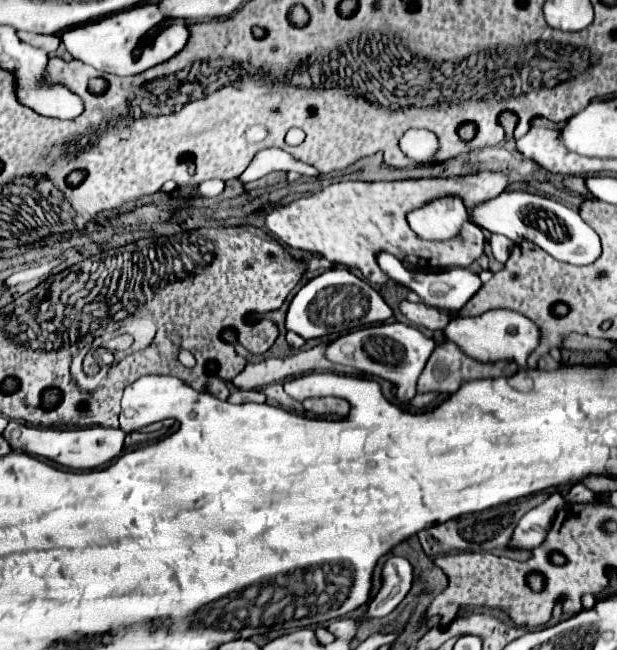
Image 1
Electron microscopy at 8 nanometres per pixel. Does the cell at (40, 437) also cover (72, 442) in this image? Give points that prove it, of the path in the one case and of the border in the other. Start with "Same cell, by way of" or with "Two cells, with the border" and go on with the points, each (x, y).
Same cell, by way of (56, 440)

